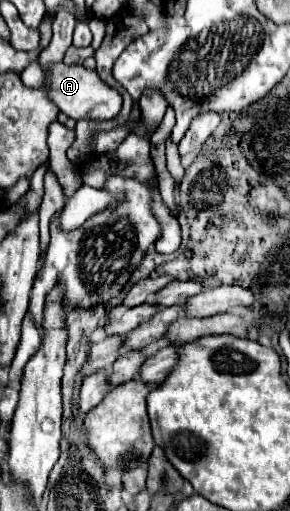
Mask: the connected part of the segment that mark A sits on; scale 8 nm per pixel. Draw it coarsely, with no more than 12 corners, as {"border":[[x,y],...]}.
{"border":[[33,60],[21,80],[69,118],[111,120],[121,96],[95,70]]}

